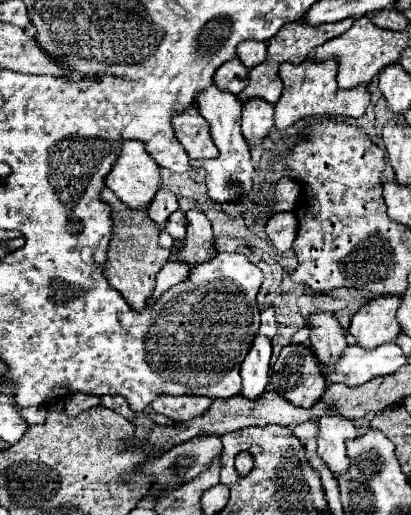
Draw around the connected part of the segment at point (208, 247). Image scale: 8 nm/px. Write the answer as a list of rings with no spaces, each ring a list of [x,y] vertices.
[[[199,210],[187,212],[187,220],[189,220],[187,238],[185,238],[185,248],[177,254],[179,260],[187,262],[189,266],[209,262],[217,254],[211,222]]]

